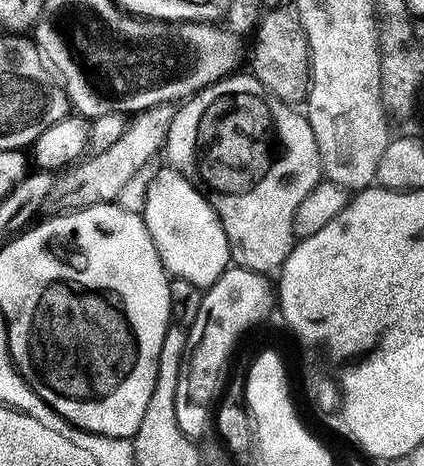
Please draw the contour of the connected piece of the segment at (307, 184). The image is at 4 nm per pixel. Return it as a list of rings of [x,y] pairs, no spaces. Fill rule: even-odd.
[[[282,100],[276,103],[276,111],[278,115],[288,117],[284,163],[270,173],[270,181],[266,181],[264,187],[258,187],[248,195],[222,199],[212,206],[224,226],[231,262],[257,273],[271,273],[283,267],[294,246],[294,209],[302,197],[306,197],[306,193],[310,193],[310,189],[314,189],[314,185],[322,179],[318,145],[314,141],[314,129],[310,129],[307,114]]]

